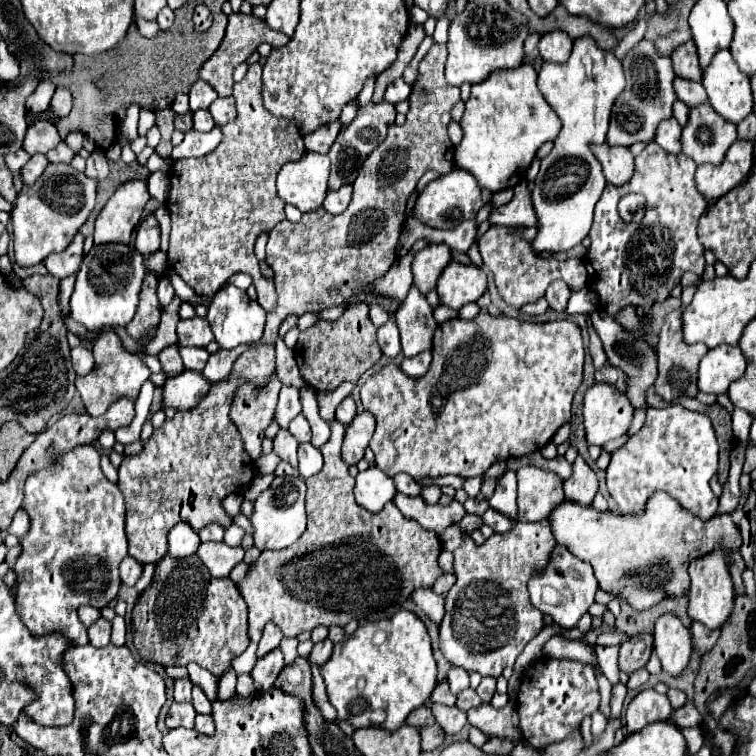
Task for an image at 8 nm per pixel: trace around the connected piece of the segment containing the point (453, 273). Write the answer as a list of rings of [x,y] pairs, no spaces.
[[[450,260],[436,284],[440,302],[446,306],[460,310],[468,302],[476,302],[486,290],[486,274],[482,268],[474,264],[460,264],[458,260]]]

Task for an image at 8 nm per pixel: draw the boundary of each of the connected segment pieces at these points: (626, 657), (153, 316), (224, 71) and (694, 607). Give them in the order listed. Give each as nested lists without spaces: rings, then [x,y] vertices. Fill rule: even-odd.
[[[652,634],[626,636],[624,642],[620,644],[620,656],[618,656],[620,670],[626,674],[632,674],[634,670],[644,668],[646,662],[650,660],[652,650],[654,650]]]
[[[148,272],[146,278],[144,278],[142,290],[140,290],[140,302],[138,302],[134,320],[126,326],[126,330],[132,338],[142,338],[144,332],[152,330],[158,324],[158,318],[160,318],[158,308],[156,308],[156,306],[160,306],[158,296],[156,296],[158,280],[160,280],[158,272]]]
[[[236,12],[236,14],[230,14],[228,16],[228,30],[226,30],[226,36],[220,44],[220,48],[216,50],[214,56],[208,58],[208,62],[204,62],[204,66],[200,68],[200,78],[210,82],[218,96],[230,96],[232,94],[232,86],[234,86],[234,80],[232,80],[232,72],[238,64],[246,62],[246,58],[256,52],[256,48],[262,44],[262,42],[268,42],[270,46],[274,48],[280,48],[280,46],[286,46],[290,42],[290,36],[282,34],[282,32],[276,32],[276,30],[270,30],[266,26],[266,20],[264,18],[256,18],[252,14],[242,14],[242,12]]]
[[[716,546],[710,554],[692,560],[690,578],[692,578],[692,586],[688,592],[690,618],[702,622],[708,628],[720,628],[722,622],[726,622],[726,618],[730,618],[730,614],[734,610],[734,598],[736,598],[734,582],[732,582],[732,576],[728,572],[728,562],[724,556],[724,548]]]

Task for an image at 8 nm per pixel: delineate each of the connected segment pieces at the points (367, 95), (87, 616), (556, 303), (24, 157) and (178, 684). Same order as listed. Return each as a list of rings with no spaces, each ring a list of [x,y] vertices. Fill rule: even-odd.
[[[373,76],[366,80],[363,89],[358,96],[359,108],[362,107],[362,104],[366,104],[366,102],[370,102],[370,100],[372,100],[372,95],[375,88],[375,81],[376,80],[375,78],[373,78]]]
[[[80,606],[78,608],[78,616],[80,616],[82,624],[88,628],[92,622],[96,622],[100,618],[100,610],[92,608],[92,606]]]
[[[558,280],[558,282],[552,282],[550,284],[550,288],[546,292],[546,300],[548,300],[548,304],[550,304],[552,310],[562,312],[562,310],[566,310],[566,304],[568,304],[570,294],[572,294],[572,290],[566,286],[566,282]]]
[[[18,150],[18,152],[14,152],[14,154],[6,154],[6,166],[10,168],[10,172],[12,172],[12,176],[14,176],[14,184],[16,184],[16,188],[20,190],[22,188],[22,182],[20,182],[20,170],[24,168],[24,164],[30,160],[30,154],[26,154],[26,150]]]
[[[180,678],[174,682],[174,700],[184,702],[190,700],[190,690],[192,690],[192,680],[190,678]]]

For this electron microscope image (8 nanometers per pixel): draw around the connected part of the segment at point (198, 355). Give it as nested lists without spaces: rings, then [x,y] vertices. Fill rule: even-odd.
[[[184,346],[184,348],[180,348],[180,354],[182,354],[182,360],[184,360],[184,366],[190,368],[190,370],[198,370],[198,372],[204,370],[204,366],[210,358],[206,348],[196,348],[196,346],[192,346],[192,348]]]

